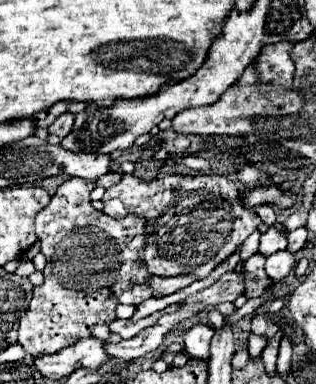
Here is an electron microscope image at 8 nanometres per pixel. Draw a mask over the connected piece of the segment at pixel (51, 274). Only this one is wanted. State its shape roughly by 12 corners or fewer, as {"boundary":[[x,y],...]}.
{"boundary":[[69,177],[35,217],[45,281],[19,343],[53,355],[113,321],[119,295],[151,277],[145,221],[91,207]]}

